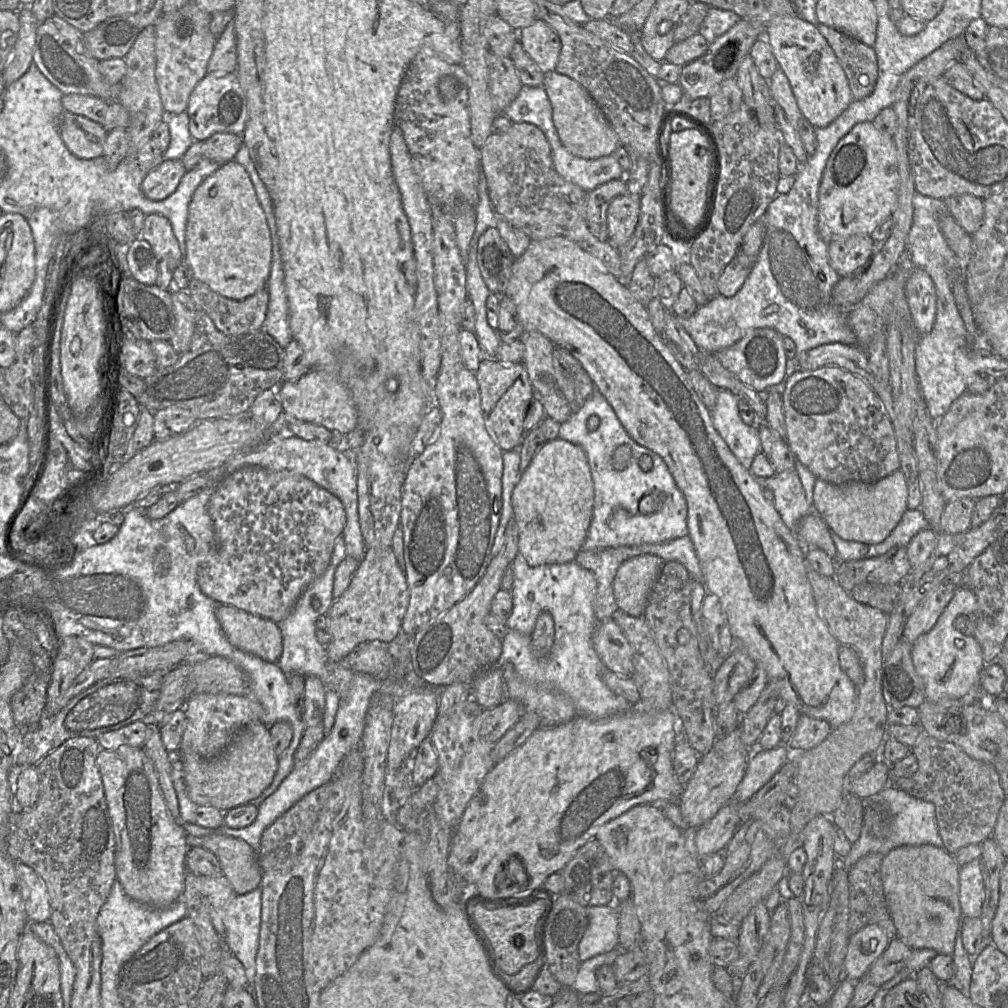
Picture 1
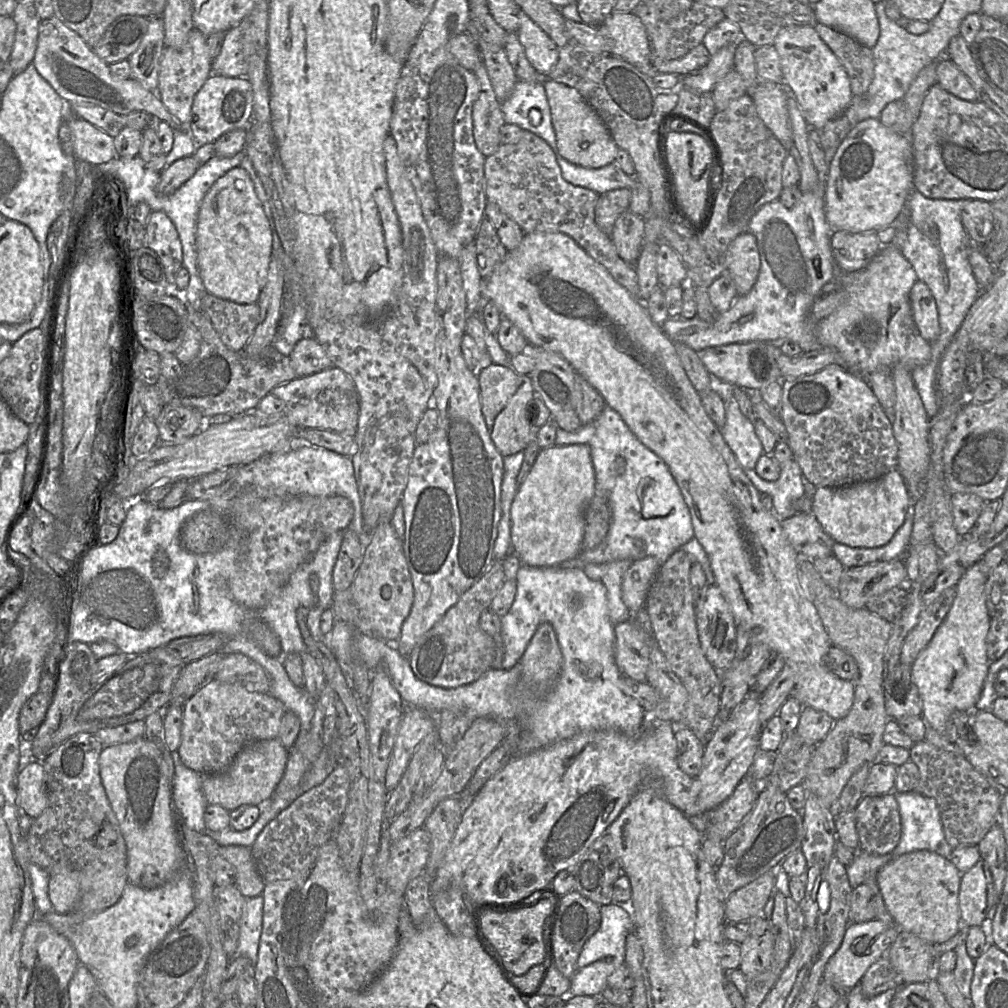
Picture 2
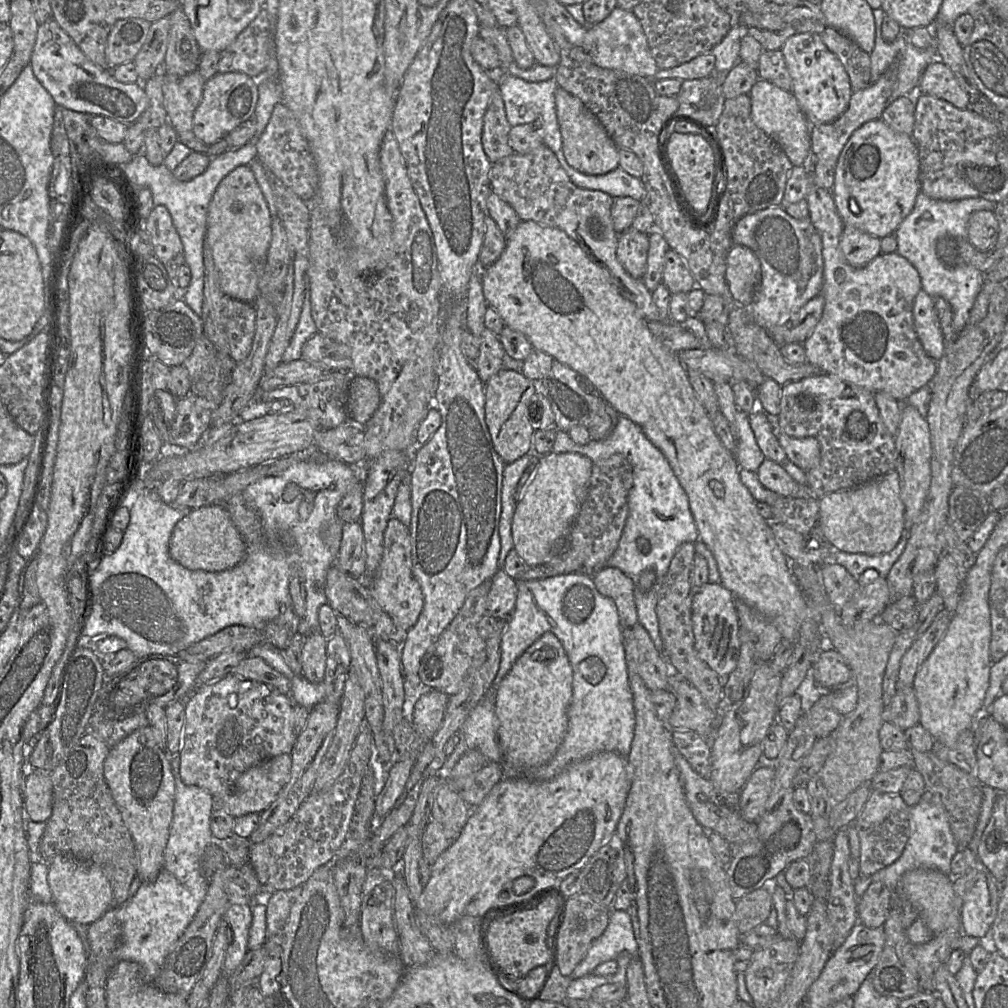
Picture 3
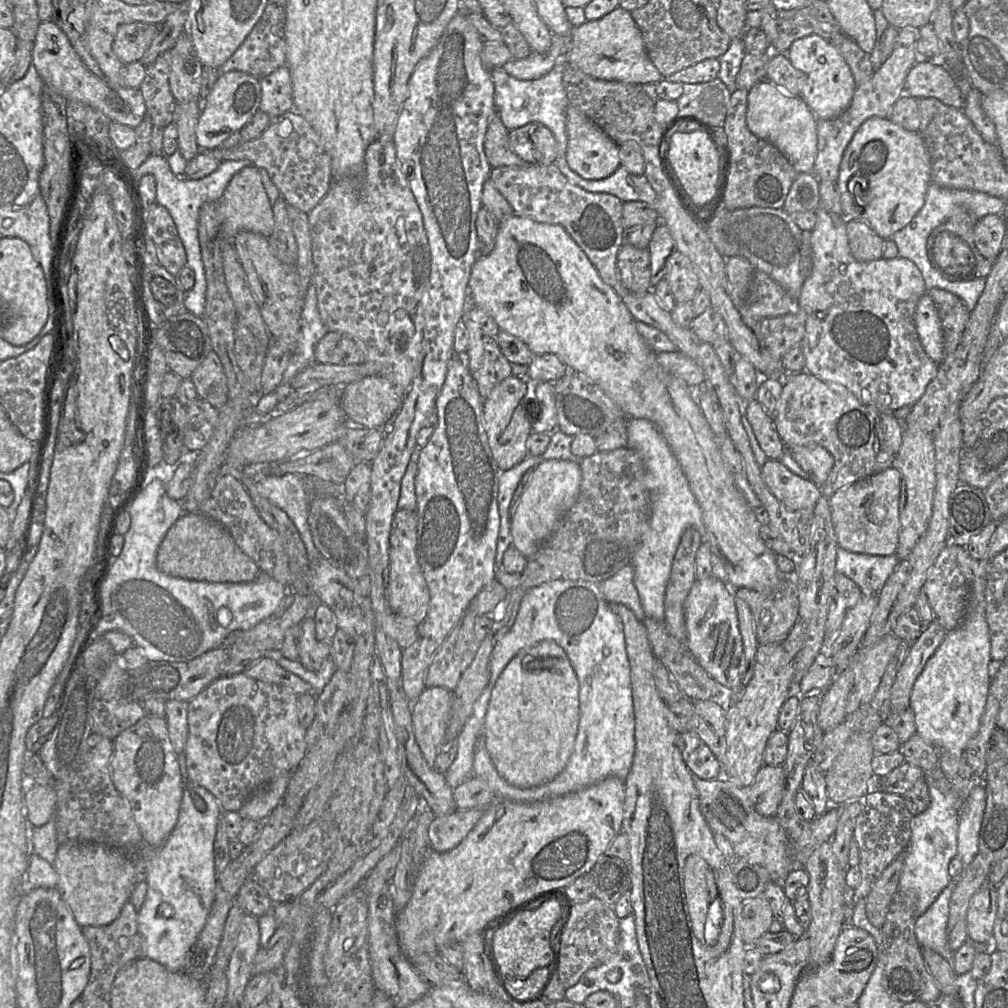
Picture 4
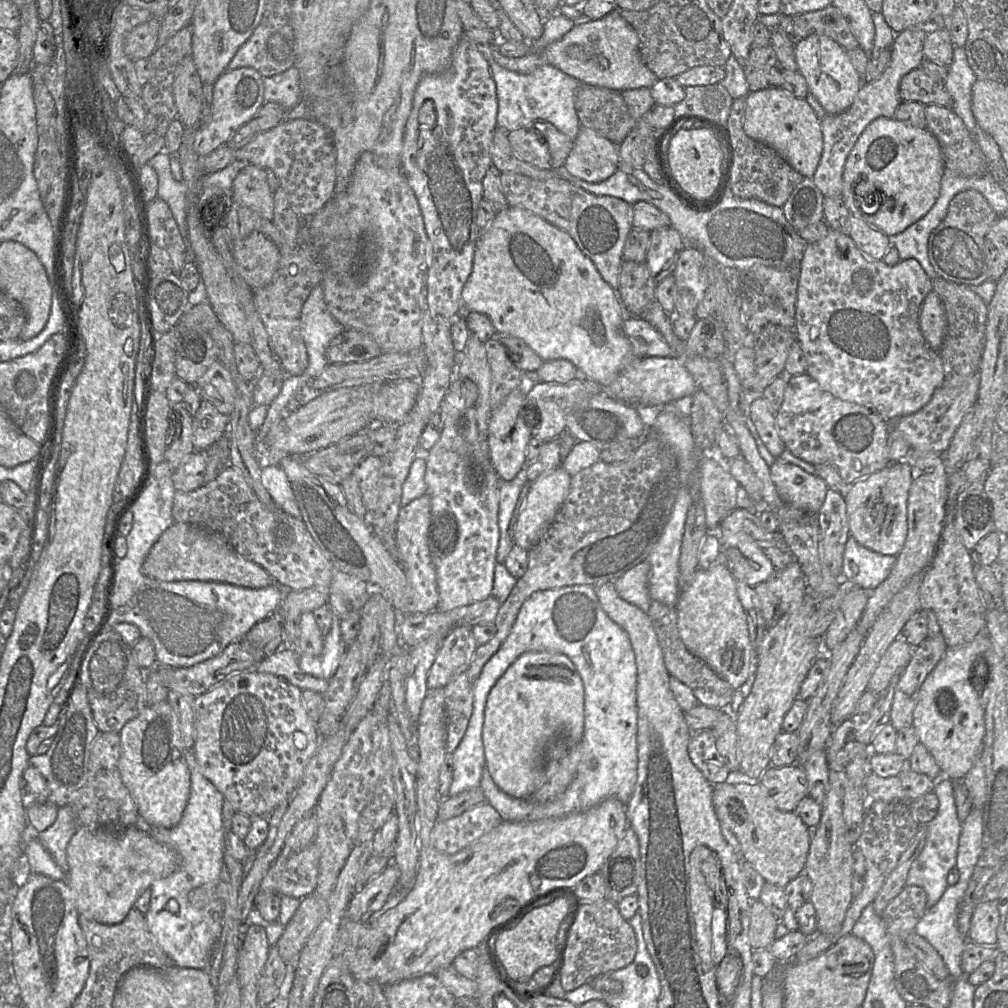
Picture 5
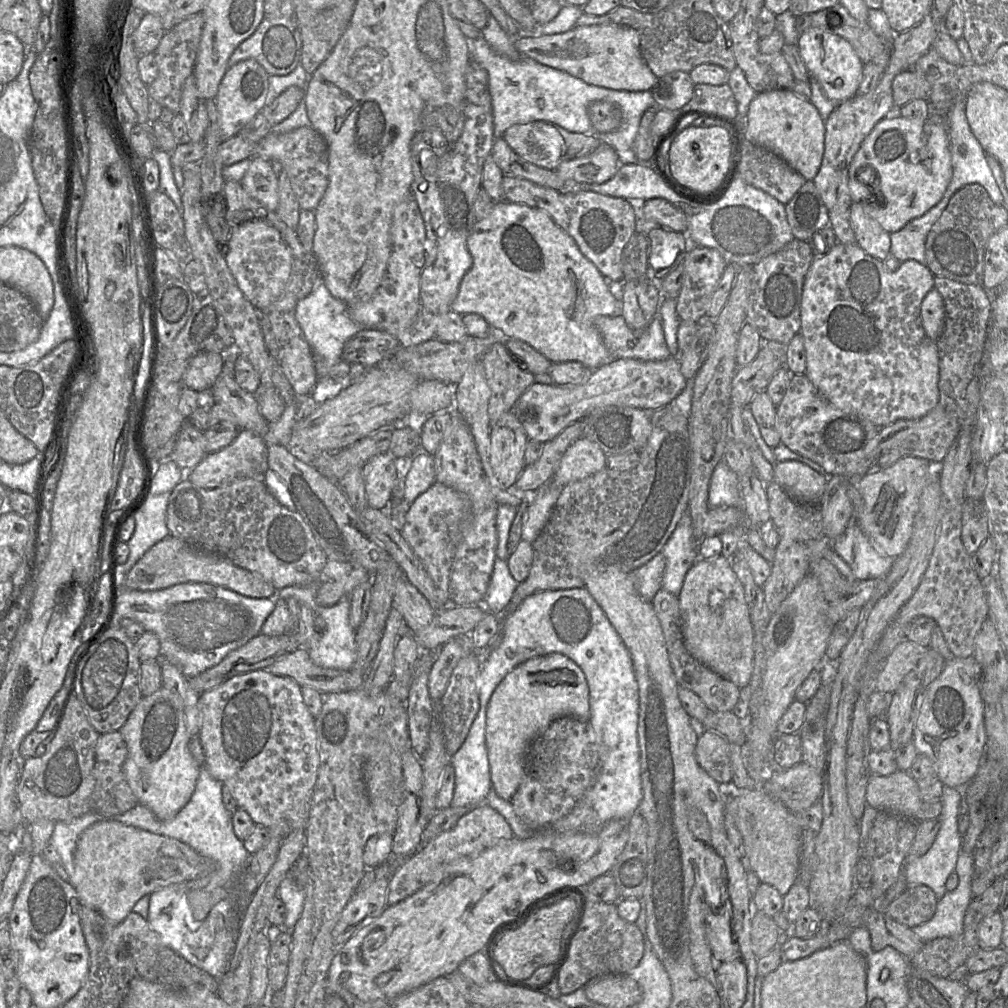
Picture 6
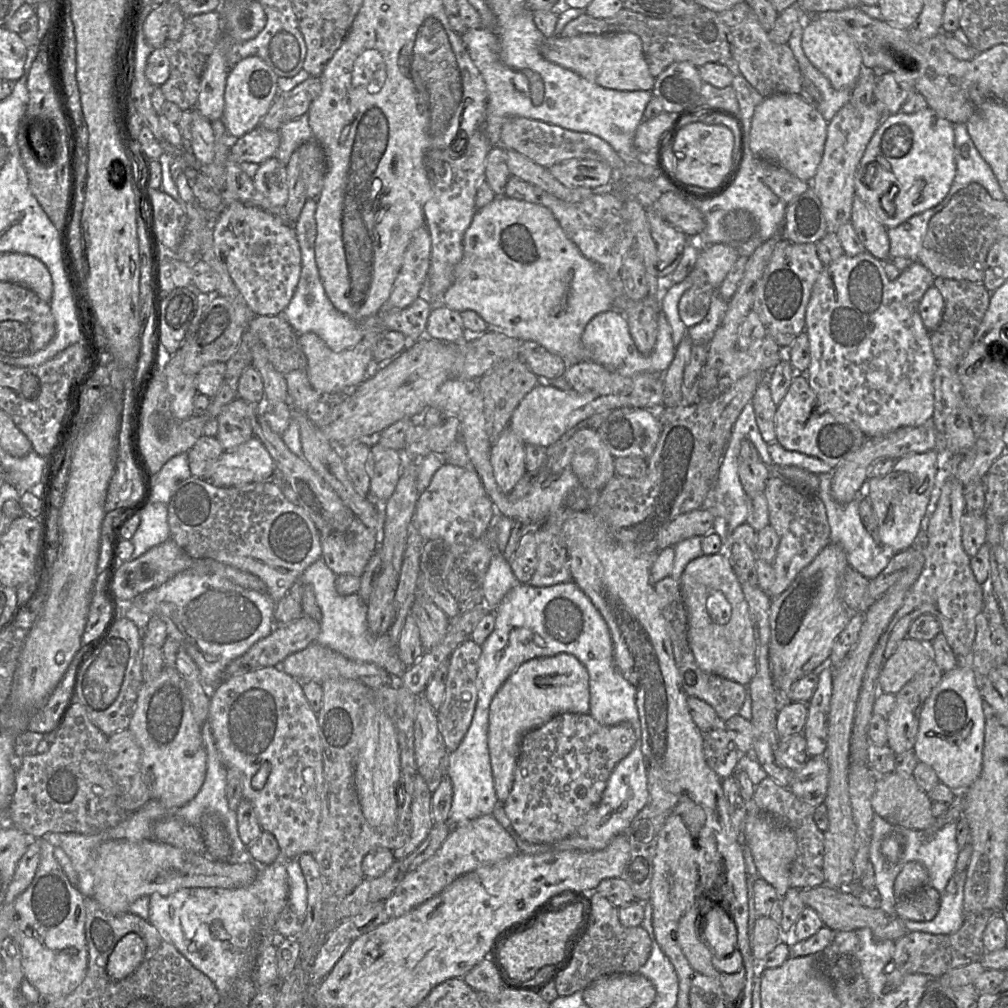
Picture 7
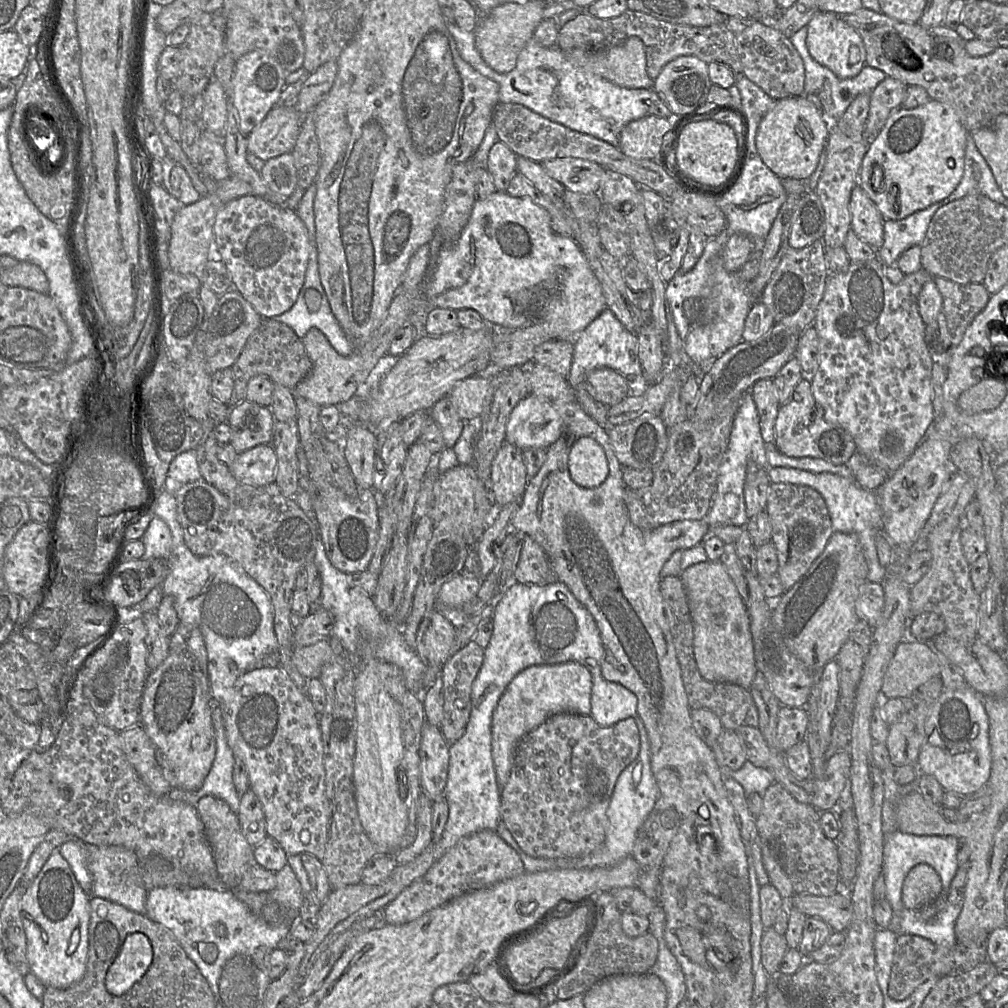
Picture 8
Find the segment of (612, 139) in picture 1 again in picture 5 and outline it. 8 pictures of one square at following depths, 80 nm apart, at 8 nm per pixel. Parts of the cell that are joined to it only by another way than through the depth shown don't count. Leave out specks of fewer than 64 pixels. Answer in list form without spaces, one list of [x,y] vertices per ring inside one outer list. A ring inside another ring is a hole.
[[[581,126],[563,167],[580,180],[599,183],[611,177],[620,163],[618,145]]]

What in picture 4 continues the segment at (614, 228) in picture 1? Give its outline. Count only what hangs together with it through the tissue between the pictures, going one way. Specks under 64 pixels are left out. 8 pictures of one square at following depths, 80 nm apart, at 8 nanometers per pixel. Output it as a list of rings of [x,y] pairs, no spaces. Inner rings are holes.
[[[623,243],[617,255],[617,267],[623,286],[632,293],[643,294],[653,289],[650,282],[650,253]]]

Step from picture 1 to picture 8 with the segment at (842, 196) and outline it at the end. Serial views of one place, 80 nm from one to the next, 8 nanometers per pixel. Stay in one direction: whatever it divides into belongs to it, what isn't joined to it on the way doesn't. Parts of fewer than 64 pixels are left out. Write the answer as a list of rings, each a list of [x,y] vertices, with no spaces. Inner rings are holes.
[[[930,99],[914,109],[894,110],[881,131],[869,141],[858,184],[874,202],[884,220],[902,220],[947,198],[964,173],[966,141],[969,133],[947,104]],[[876,174],[884,177],[885,191],[874,189]]]

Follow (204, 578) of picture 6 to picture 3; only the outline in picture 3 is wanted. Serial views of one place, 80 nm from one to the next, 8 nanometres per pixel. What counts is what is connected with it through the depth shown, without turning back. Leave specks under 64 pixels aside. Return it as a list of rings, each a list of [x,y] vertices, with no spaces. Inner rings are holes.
[[[209,504],[192,509],[176,523],[169,540],[169,555],[186,569],[220,572],[243,561],[246,545],[228,512],[220,505]]]

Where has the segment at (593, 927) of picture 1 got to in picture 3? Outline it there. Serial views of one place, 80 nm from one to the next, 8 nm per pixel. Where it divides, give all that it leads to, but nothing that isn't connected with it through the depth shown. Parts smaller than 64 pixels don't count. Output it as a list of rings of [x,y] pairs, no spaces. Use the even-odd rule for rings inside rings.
[[[610,908],[609,922],[608,922],[608,925],[607,925],[605,931],[603,932],[603,934],[599,938],[597,938],[592,943],[585,958],[576,966],[576,968],[574,969],[572,974],[570,975],[571,980],[581,978],[581,977],[586,976],[588,974],[594,974],[594,971],[598,965],[600,965],[604,962],[607,962],[607,961],[612,961],[612,960],[616,961],[616,963],[618,964],[617,971],[619,971],[620,970],[620,963],[621,963],[620,953],[624,950],[629,952],[629,954],[631,955],[631,959],[629,960],[628,965],[632,959],[639,958],[639,949],[638,949],[638,945],[637,945],[637,942],[634,937],[631,916],[630,916],[629,910],[628,911],[627,910],[616,910],[616,909]]]

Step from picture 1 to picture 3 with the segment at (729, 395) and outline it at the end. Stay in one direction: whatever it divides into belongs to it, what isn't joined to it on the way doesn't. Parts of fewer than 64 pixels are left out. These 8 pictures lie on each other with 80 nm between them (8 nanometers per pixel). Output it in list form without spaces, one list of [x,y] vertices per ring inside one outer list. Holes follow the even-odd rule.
[[[741,410],[735,415],[734,436],[736,448],[733,454],[739,467],[757,472],[765,457],[755,440],[748,414]]]

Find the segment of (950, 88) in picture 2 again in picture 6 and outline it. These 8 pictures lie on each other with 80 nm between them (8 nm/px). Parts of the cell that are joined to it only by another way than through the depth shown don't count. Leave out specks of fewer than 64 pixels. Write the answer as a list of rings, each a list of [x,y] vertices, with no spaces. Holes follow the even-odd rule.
[[[912,69],[898,74],[893,80],[892,89],[895,109],[917,99],[929,101],[931,92],[924,76]]]

